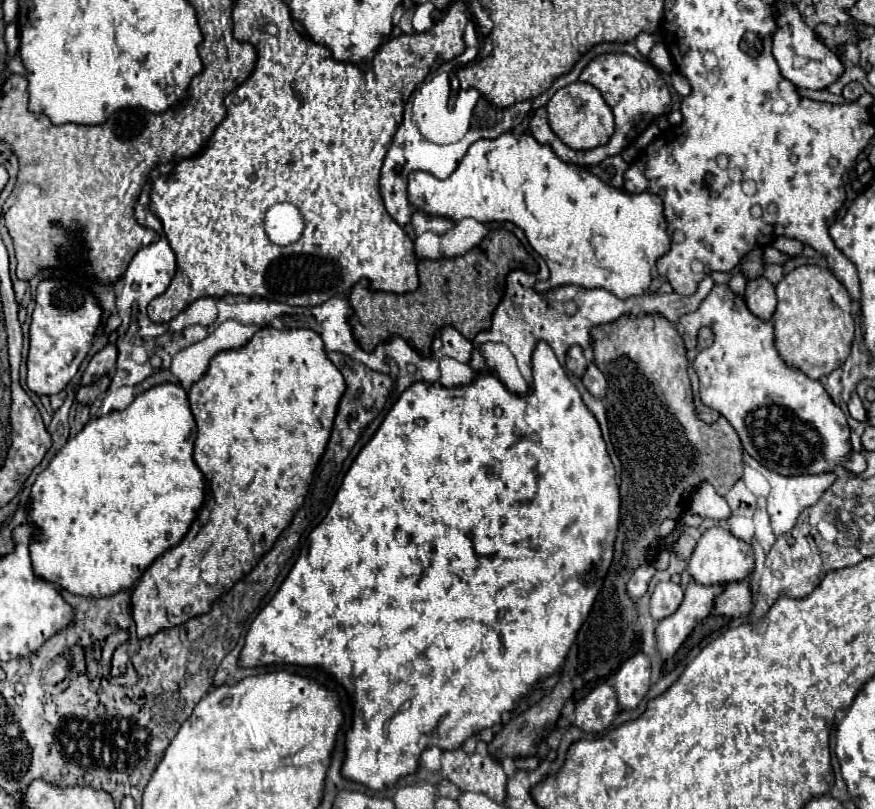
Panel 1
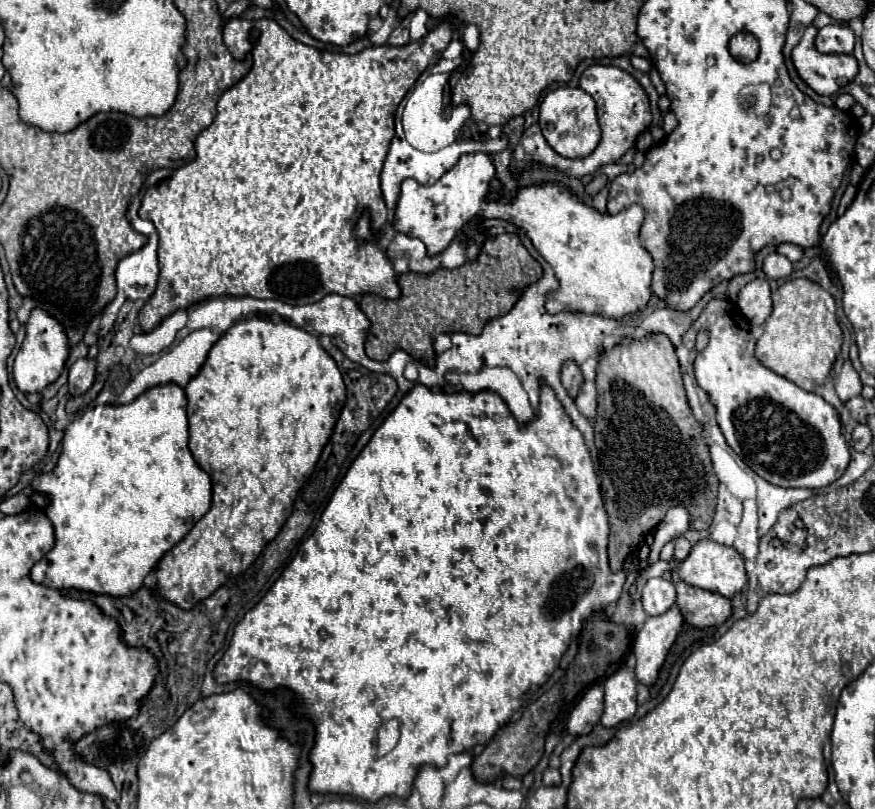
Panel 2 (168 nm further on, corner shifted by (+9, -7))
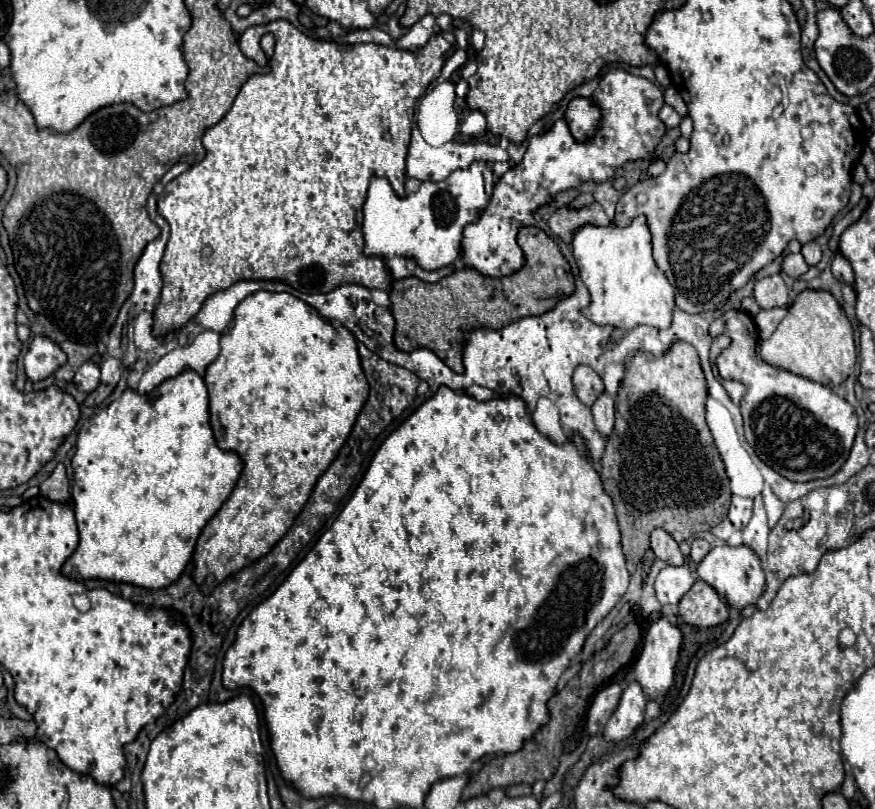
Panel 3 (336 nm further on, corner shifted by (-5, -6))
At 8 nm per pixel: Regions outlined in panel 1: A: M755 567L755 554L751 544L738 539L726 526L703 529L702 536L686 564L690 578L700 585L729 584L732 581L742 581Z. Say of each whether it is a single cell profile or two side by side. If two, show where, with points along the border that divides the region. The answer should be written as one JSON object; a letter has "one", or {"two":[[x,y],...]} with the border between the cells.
{"A":"one"}

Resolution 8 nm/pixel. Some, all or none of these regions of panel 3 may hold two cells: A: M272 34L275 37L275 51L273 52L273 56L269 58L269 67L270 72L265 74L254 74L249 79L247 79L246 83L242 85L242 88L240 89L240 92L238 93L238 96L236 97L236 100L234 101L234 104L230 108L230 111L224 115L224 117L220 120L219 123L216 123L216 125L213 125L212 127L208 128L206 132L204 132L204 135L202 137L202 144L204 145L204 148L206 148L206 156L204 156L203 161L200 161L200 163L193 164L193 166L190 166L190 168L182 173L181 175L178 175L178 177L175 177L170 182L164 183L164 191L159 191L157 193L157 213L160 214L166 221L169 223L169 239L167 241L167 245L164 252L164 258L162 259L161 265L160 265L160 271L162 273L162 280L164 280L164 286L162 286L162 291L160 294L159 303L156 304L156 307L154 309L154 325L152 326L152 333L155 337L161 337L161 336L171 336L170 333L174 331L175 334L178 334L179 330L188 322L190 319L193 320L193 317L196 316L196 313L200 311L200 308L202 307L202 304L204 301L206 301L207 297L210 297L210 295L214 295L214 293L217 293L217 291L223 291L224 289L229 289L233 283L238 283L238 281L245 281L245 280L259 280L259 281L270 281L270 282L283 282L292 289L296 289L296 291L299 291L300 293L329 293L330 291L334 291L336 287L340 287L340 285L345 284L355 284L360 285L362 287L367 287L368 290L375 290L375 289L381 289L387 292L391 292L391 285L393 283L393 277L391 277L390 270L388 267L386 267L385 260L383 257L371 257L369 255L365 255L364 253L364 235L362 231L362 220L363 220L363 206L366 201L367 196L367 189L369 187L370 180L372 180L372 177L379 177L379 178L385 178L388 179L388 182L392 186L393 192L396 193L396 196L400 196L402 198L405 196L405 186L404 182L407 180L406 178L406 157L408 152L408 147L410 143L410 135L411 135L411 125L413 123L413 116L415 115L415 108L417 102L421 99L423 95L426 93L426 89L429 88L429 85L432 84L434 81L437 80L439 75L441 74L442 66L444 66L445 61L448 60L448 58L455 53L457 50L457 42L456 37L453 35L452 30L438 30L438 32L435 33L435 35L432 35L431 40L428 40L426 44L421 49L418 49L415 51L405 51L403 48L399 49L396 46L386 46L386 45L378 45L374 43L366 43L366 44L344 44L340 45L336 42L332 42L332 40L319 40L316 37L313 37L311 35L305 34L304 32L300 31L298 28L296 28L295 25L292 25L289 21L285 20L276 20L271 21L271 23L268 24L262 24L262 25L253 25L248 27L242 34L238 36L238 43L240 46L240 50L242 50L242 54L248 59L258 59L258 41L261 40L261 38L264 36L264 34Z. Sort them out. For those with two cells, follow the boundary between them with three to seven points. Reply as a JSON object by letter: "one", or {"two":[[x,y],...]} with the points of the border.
{"A":"one"}

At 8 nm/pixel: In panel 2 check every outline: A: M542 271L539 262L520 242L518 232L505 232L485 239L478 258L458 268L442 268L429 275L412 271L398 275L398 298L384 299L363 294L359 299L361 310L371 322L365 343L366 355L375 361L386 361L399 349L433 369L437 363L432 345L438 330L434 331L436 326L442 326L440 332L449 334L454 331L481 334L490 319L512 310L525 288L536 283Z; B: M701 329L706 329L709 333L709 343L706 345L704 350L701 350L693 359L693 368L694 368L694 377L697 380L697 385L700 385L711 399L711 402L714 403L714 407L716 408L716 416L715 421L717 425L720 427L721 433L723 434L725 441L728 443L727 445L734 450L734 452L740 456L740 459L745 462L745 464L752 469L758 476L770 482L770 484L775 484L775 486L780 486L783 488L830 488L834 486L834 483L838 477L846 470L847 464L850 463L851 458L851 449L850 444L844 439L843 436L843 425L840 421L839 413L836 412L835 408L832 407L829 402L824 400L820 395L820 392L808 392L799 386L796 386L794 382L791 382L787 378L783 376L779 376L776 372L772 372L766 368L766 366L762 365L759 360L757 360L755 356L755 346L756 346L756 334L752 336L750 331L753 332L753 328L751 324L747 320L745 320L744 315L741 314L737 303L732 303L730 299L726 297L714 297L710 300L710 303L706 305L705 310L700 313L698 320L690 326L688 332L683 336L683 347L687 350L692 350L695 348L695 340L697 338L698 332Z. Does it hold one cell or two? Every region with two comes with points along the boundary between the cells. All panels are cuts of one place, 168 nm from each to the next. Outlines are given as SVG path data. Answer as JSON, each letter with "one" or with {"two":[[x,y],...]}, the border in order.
{"A":"one","B":"one"}

